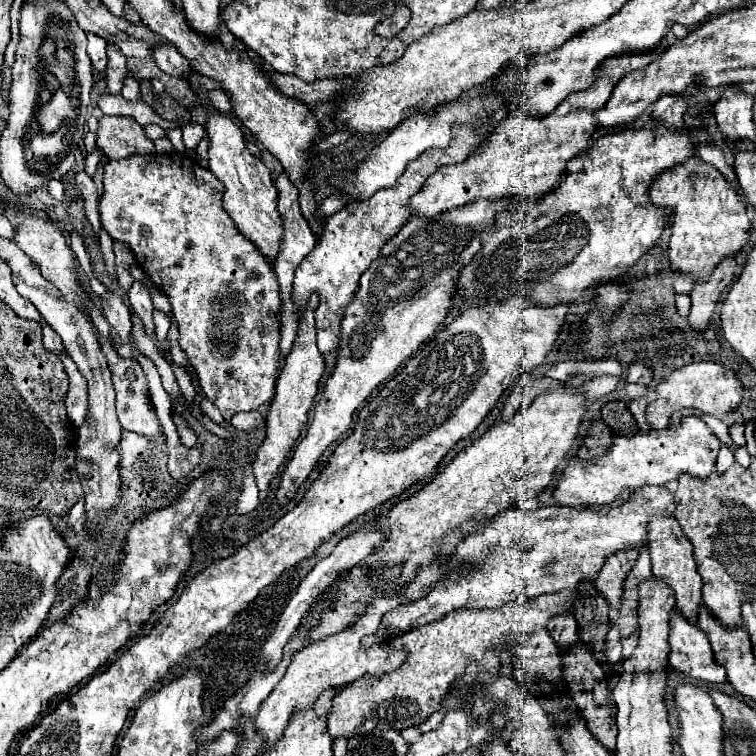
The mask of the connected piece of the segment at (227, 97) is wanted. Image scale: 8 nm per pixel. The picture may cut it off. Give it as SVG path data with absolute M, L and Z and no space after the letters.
M210 91L210 103L224 113L232 111L232 95L226 91Z

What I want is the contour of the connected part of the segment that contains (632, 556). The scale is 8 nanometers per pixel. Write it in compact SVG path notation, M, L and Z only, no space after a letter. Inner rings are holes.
M616 551L606 559L602 565L602 571L596 577L596 589L608 599L612 607L620 605L620 595L622 595L622 581L632 569L634 561L638 557L638 551Z

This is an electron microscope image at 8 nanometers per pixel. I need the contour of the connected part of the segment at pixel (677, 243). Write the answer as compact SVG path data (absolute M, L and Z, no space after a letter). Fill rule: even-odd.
M698 155L688 159L688 165L662 171L650 185L650 201L672 213L672 237L668 243L668 257L672 269L692 273L694 279L708 279L712 267L722 257L738 253L748 243L748 231L752 227L746 215L746 203L732 187L732 183L712 165L704 163Z

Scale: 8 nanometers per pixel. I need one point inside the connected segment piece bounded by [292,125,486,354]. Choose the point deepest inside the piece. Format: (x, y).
(351, 239)

